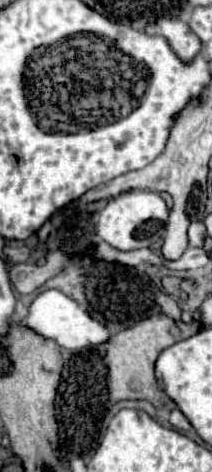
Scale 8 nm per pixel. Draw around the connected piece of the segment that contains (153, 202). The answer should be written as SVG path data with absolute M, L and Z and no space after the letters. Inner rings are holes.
M139 190L125 192L109 200L107 206L101 210L99 222L97 222L97 236L121 252L137 250L137 248L151 248L165 236L167 216L169 216L167 206L159 194L139 192Z

